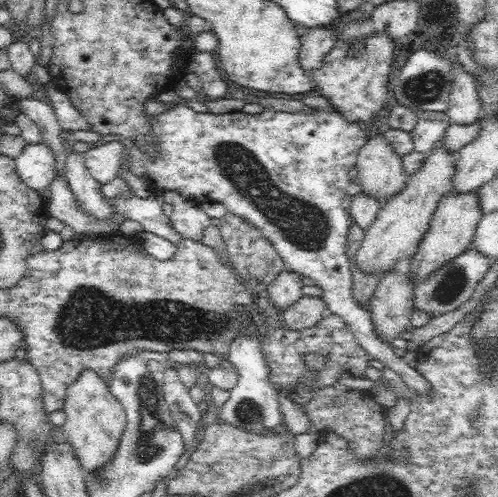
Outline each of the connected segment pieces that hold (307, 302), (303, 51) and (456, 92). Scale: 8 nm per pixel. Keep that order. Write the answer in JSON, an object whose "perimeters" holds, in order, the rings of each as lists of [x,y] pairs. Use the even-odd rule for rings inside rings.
{"perimeters":[[[[302,295],[294,304],[282,311],[282,325],[292,330],[316,326],[327,314],[326,301],[321,297]]],[[[314,27],[301,36],[298,61],[302,69],[311,72],[321,65],[326,54],[336,46],[336,31],[332,27]]],[[[452,55],[455,66],[455,80],[449,96],[449,106],[445,111],[452,123],[468,125],[482,116],[482,102],[477,92],[476,76],[469,74]]]]}

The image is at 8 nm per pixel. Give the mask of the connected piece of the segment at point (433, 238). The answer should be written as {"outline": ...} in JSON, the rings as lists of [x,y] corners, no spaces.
{"outline":[[[450,191],[440,199],[434,211],[430,229],[426,232],[424,239],[420,241],[416,254],[411,257],[408,275],[416,281],[416,284],[470,247],[482,215],[477,191],[465,193]]]}

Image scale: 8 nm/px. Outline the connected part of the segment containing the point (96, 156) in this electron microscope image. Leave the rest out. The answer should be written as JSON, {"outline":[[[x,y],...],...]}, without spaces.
{"outline":[[[111,141],[101,143],[97,148],[92,148],[83,154],[85,166],[98,183],[103,185],[118,177],[124,149],[125,143]]]}

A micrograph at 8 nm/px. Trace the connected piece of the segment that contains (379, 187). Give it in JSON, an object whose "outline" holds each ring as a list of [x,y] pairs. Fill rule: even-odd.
{"outline":[[[376,134],[366,141],[359,151],[356,167],[358,172],[355,180],[361,190],[374,195],[382,205],[404,188],[409,177],[404,173],[401,157],[383,134]]]}

